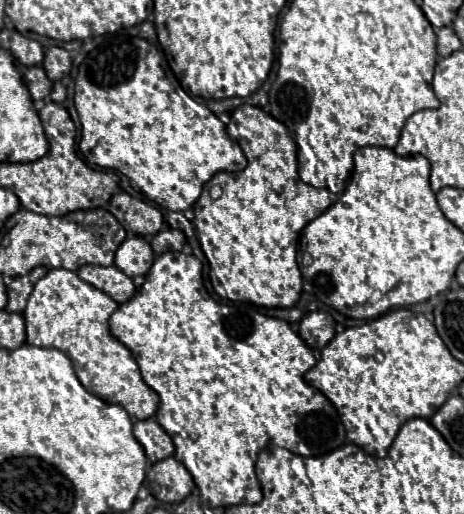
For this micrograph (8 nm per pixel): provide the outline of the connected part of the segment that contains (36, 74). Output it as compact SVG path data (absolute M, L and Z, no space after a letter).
M42 66L28 68L28 72L26 72L24 78L26 78L28 90L30 90L30 94L32 94L34 100L42 100L42 98L46 98L50 94L52 82L48 80L48 76L46 76L46 72L44 72Z

